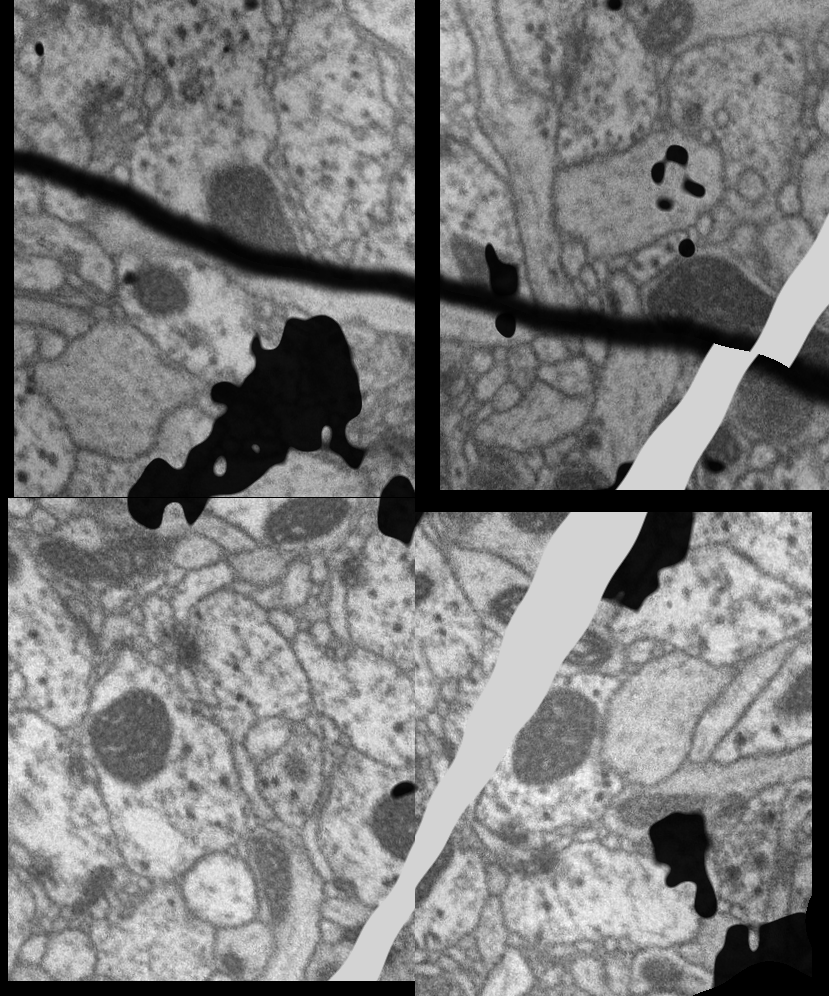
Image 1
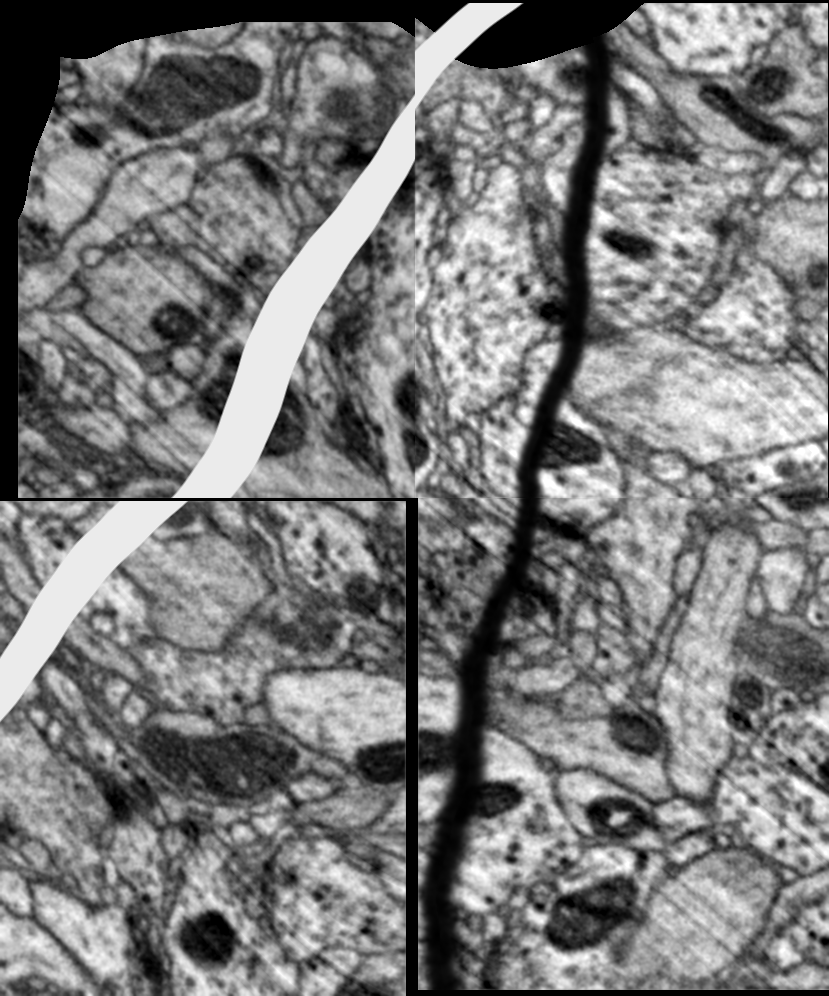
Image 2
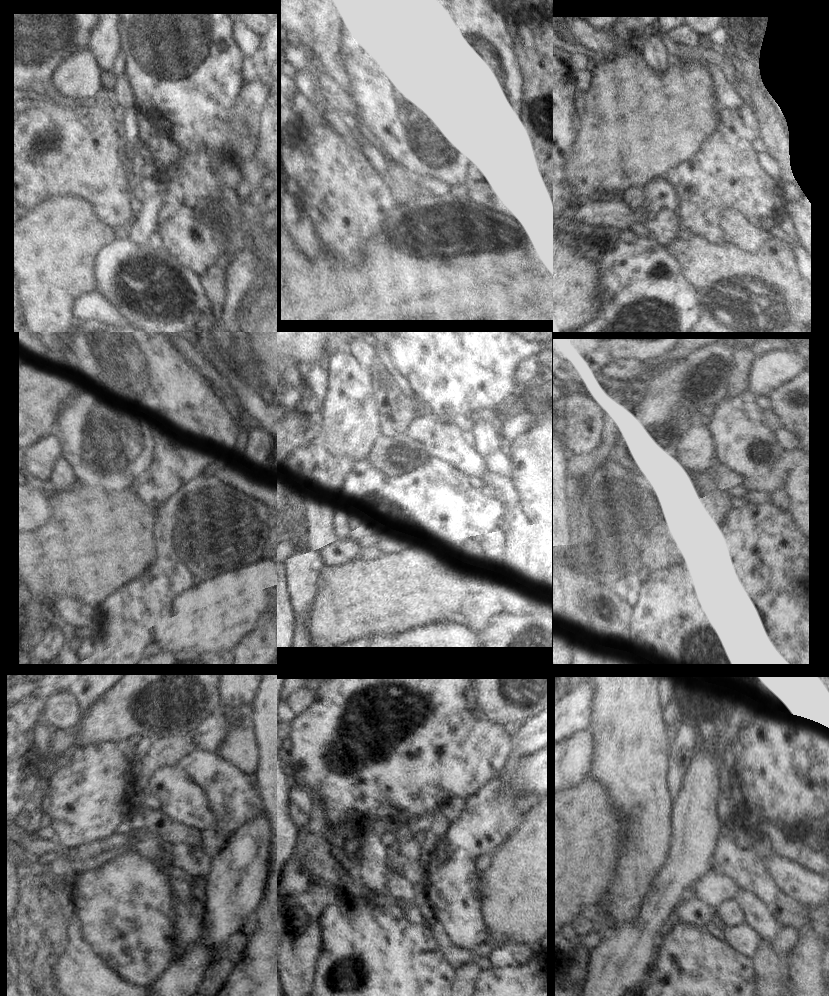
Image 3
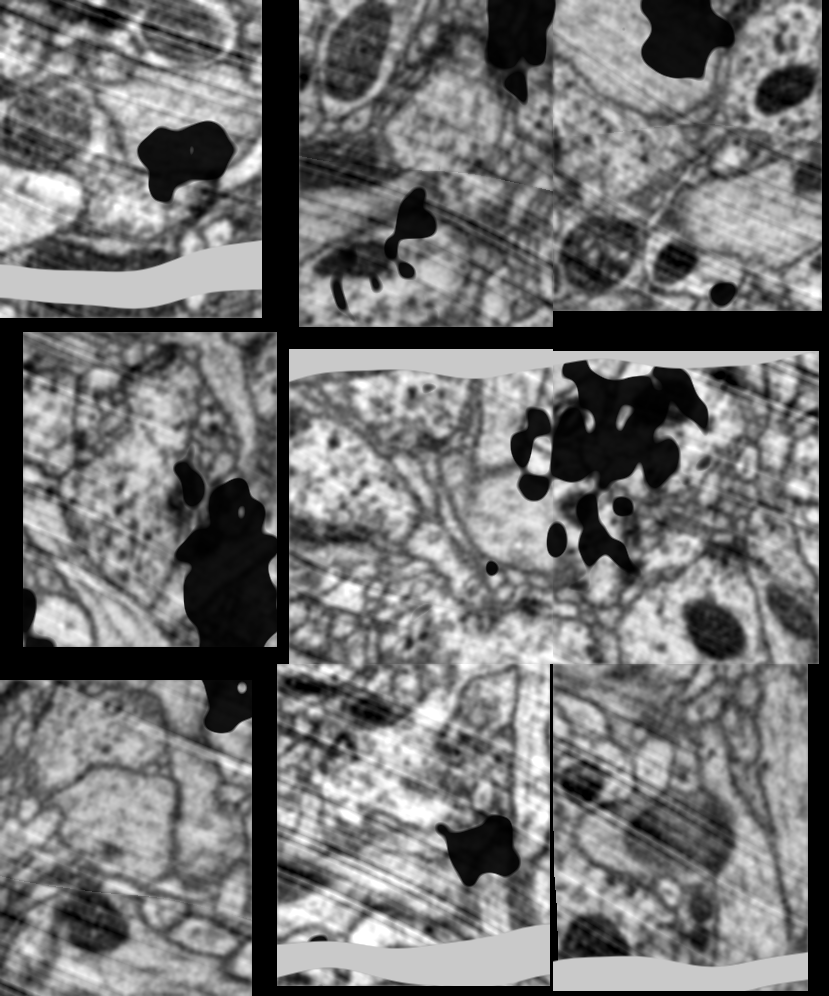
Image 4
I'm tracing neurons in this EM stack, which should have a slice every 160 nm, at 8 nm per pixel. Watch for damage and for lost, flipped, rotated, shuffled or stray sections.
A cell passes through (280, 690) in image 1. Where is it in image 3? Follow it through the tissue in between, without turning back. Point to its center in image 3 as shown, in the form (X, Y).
(232, 796)

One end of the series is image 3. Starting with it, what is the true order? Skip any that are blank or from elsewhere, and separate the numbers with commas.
3, 4, 2, 1

